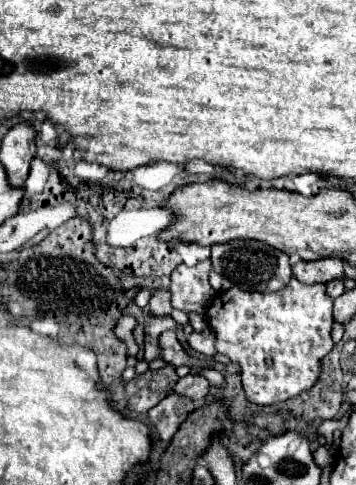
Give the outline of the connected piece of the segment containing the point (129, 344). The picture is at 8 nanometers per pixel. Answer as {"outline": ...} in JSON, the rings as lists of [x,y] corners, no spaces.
{"outline":[[[122,316],[122,318],[118,320],[116,328],[114,328],[114,332],[118,334],[118,338],[126,344],[128,356],[136,356],[136,354],[138,354],[138,344],[136,344],[136,340],[134,340],[134,336],[132,336],[132,330],[134,330],[136,324],[138,324],[136,318],[132,318],[132,316]]]}

